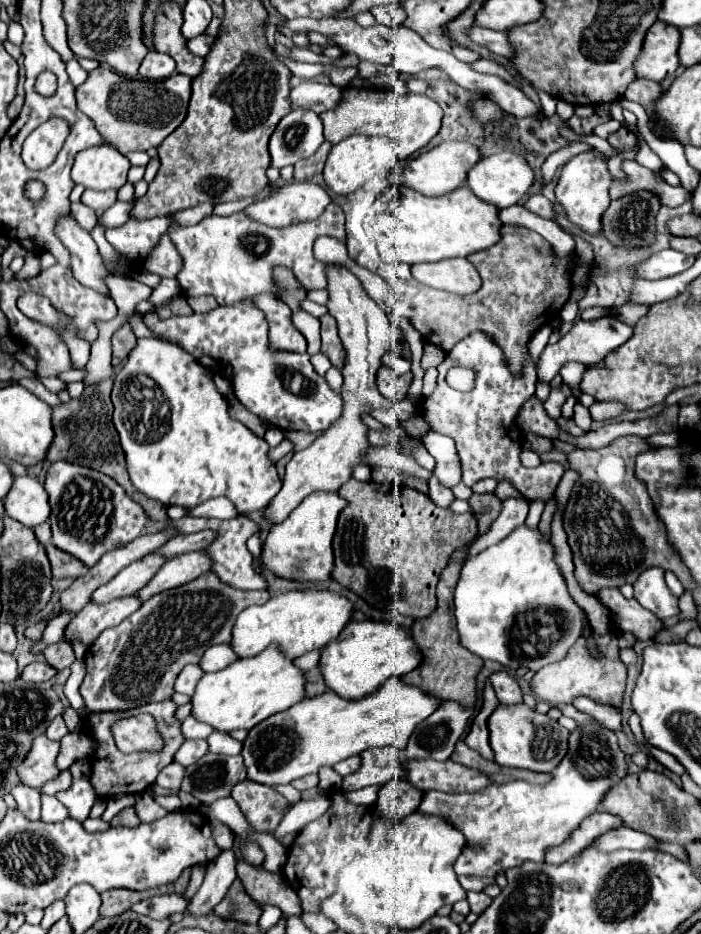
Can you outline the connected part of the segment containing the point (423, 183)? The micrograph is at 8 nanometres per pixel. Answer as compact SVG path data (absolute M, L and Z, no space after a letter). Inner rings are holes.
M442 142L438 144L436 148L420 154L418 158L410 160L402 174L400 170L398 172L392 172L390 180L386 184L392 184L392 182L402 182L426 196L438 196L438 194L446 194L446 192L452 192L456 188L460 188L464 182L466 182L466 176L468 176L468 170L480 160L480 150L470 144L470 142Z

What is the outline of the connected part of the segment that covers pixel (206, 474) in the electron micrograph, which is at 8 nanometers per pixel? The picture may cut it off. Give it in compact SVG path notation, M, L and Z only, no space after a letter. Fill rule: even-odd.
M140 338L136 348L130 352L128 356L128 362L124 364L122 372L114 378L114 390L112 390L112 402L114 402L114 426L120 434L120 444L122 444L122 450L124 450L124 456L126 456L126 470L130 474L130 480L132 484L142 492L146 494L148 498L152 500L158 500L162 502L164 506L184 506L184 508L194 508L198 504L202 504L204 500L210 500L210 498L216 498L216 496L226 496L230 498L236 506L238 506L238 512L240 514L246 514L246 512L254 512L254 510L260 510L264 508L266 504L270 504L270 500L278 494L278 488L282 488L282 482L276 474L276 468L274 464L270 464L268 460L268 444L264 442L264 438L258 438L254 436L242 422L230 418L228 414L228 404L224 400L224 396L216 390L212 378L206 374L206 370L194 360L192 354L188 354L184 348L180 346L174 346L170 342L162 342L162 340L156 340L156 338Z

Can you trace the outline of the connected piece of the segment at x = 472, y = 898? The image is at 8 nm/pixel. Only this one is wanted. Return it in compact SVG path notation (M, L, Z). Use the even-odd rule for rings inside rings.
M468 892L466 900L468 900L468 904L470 904L474 914L482 914L490 906L490 902L492 902L492 898L486 896L484 892Z

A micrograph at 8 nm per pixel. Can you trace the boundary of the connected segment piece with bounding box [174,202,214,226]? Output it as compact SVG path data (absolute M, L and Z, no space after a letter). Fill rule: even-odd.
M206 202L206 204L194 206L194 208L188 208L188 210L182 210L182 212L176 212L176 214L174 214L174 220L176 220L178 224L186 224L186 226L190 226L190 224L200 222L202 218L212 216L212 210L214 210L214 204Z

